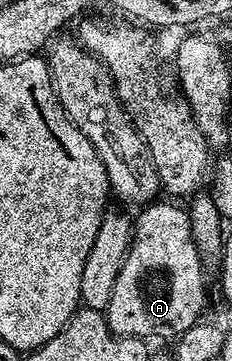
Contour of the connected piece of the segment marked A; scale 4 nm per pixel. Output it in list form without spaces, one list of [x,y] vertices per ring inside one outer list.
[[[160,201],[150,202],[148,205],[142,206],[138,215],[133,219],[133,240],[129,242],[129,251],[125,255],[123,265],[119,269],[119,277],[115,277],[115,289],[111,289],[111,301],[104,309],[104,317],[109,323],[111,330],[117,335],[126,335],[127,337],[135,337],[136,339],[143,339],[146,341],[152,340],[152,335],[157,339],[169,339],[181,335],[187,329],[191,329],[191,325],[195,325],[201,318],[201,310],[205,307],[205,275],[203,264],[199,253],[195,249],[195,241],[191,233],[191,221],[189,220],[188,210],[184,206],[176,207],[176,202],[165,201],[169,203],[159,203]]]

